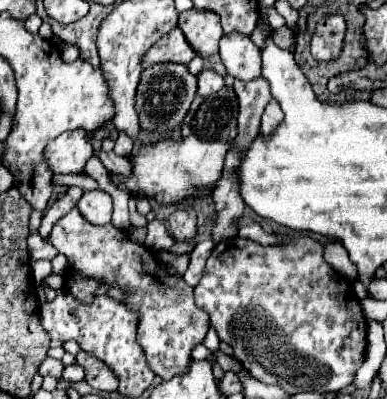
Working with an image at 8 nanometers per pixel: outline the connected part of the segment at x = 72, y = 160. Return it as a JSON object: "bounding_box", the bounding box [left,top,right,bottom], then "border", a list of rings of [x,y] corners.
{"bounding_box":[47,131,93,173],"border":[[[67,131],[49,143],[47,161],[53,173],[83,173],[85,163],[93,155],[93,147],[87,141],[87,131]]]}

